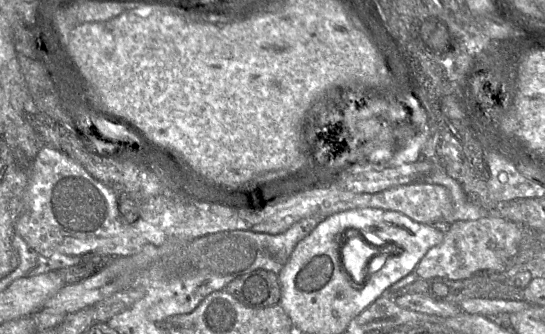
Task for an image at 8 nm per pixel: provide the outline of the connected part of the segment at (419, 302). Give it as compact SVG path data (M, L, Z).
M415 293L394 297L394 302L402 308L422 314L441 317L456 317L462 310L457 304L434 299L428 295Z

